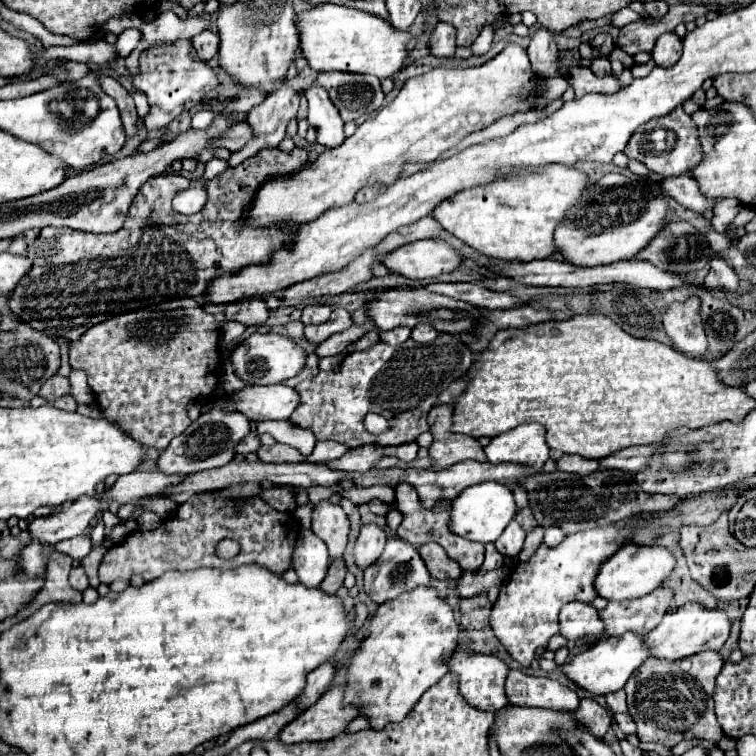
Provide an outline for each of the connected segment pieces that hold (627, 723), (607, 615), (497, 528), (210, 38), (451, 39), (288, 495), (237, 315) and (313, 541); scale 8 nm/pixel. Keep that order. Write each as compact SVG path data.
M614 713L614 721L618 723L618 727L626 733L626 735L634 735L636 733L636 723L628 713Z
M660 587L640 599L610 601L600 611L600 617L606 623L606 635L622 635L626 631L650 633L662 621L672 597L672 589Z
M484 481L484 483L472 485L470 489L464 489L452 501L452 525L450 527L460 537L466 537L470 541L490 543L502 535L502 531L514 517L516 517L516 501L514 501L512 489L498 481Z
M202 31L198 33L196 37L192 37L192 43L196 47L196 53L204 59L204 61L210 61L216 53L218 53L218 35L212 33L212 31Z
M438 23L430 35L430 51L436 57L452 57L456 49L456 29L448 23Z
M264 489L264 501L274 507L274 509L280 509L280 511L286 511L286 513L294 513L296 511L296 501L294 501L294 493L288 491L288 489Z
M248 299L248 301L238 301L238 309L236 309L236 303L230 303L224 315L228 321L240 321L246 327L264 325L270 317L270 309L262 299Z
M302 529L292 555L292 567L298 573L300 583L308 587L318 587L326 577L328 561L330 557L326 543L312 529Z

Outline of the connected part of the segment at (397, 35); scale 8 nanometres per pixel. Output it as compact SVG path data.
M318 5L306 13L298 15L298 31L300 31L300 47L308 65L314 71L350 71L350 73L366 73L376 75L380 79L392 77L404 67L408 57L408 41L412 39L412 31L400 31L390 21L350 9L340 5Z

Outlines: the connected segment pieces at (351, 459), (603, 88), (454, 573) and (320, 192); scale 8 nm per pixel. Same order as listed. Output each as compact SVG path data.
M362 445L356 449L350 449L344 457L332 461L332 469L346 469L346 471L360 471L364 473L366 469L372 469L380 459L384 459L384 449L382 445Z
M574 67L570 71L570 85L576 91L576 97L584 97L588 93L614 93L620 89L620 79L616 75L598 77L590 67Z
M426 543L420 547L420 555L434 579L448 579L458 581L462 577L462 567L452 561L438 543Z
M508 43L496 57L480 67L436 67L404 83L392 103L366 119L342 145L326 149L294 177L266 181L246 213L250 225L308 223L334 205L354 201L358 189L380 183L390 185L406 163L426 163L458 145L466 135L488 127L504 115L528 111L526 97L536 89L536 73L520 43Z

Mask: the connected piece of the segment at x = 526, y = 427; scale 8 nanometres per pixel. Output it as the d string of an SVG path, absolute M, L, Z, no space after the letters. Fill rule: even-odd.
M524 423L512 431L506 431L490 441L488 447L484 447L490 463L526 463L542 467L546 459L550 457L550 447L546 443L546 431L538 423Z

